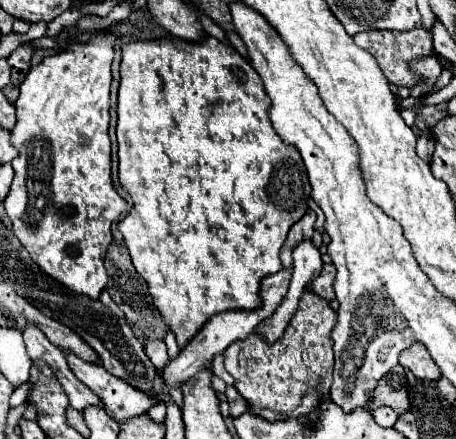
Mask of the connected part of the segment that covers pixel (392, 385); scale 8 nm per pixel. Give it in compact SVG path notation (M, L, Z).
M399 367L395 373L387 373L387 379L381 379L375 393L373 401L369 405L371 409L379 407L391 407L397 415L409 411L409 395L407 395L407 379L403 369Z

